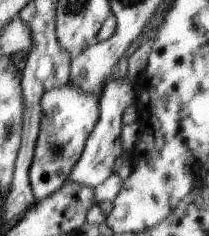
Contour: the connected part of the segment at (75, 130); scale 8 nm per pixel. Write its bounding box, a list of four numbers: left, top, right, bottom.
[29,82,100,201]

